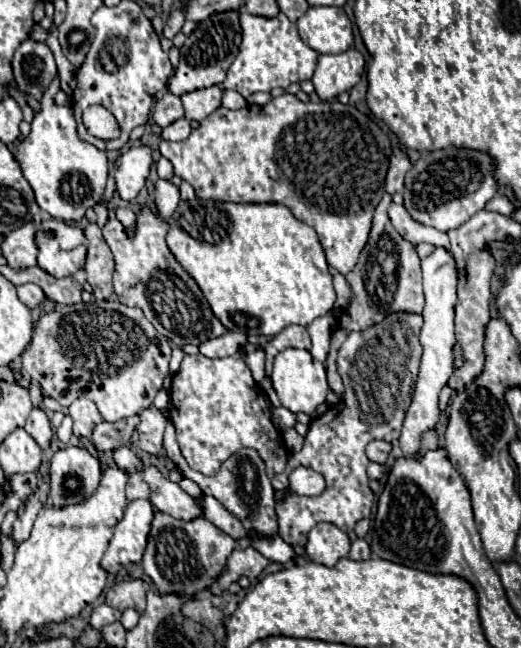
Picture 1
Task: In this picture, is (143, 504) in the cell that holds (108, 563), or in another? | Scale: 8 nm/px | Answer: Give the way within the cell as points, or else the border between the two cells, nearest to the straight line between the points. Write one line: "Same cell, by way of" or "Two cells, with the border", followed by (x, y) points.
Same cell, by way of (130, 514)

